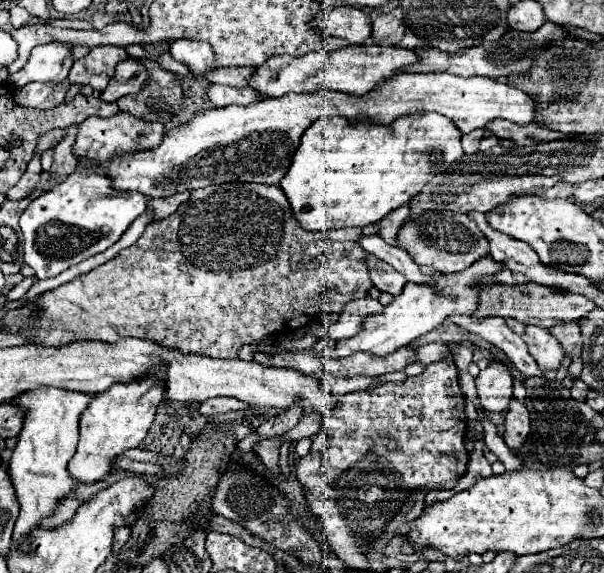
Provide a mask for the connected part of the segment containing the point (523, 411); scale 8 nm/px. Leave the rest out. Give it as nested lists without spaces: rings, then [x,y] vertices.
[[[512,397],[510,407],[504,413],[504,441],[512,451],[518,451],[528,433],[530,433],[530,413],[520,399]]]

